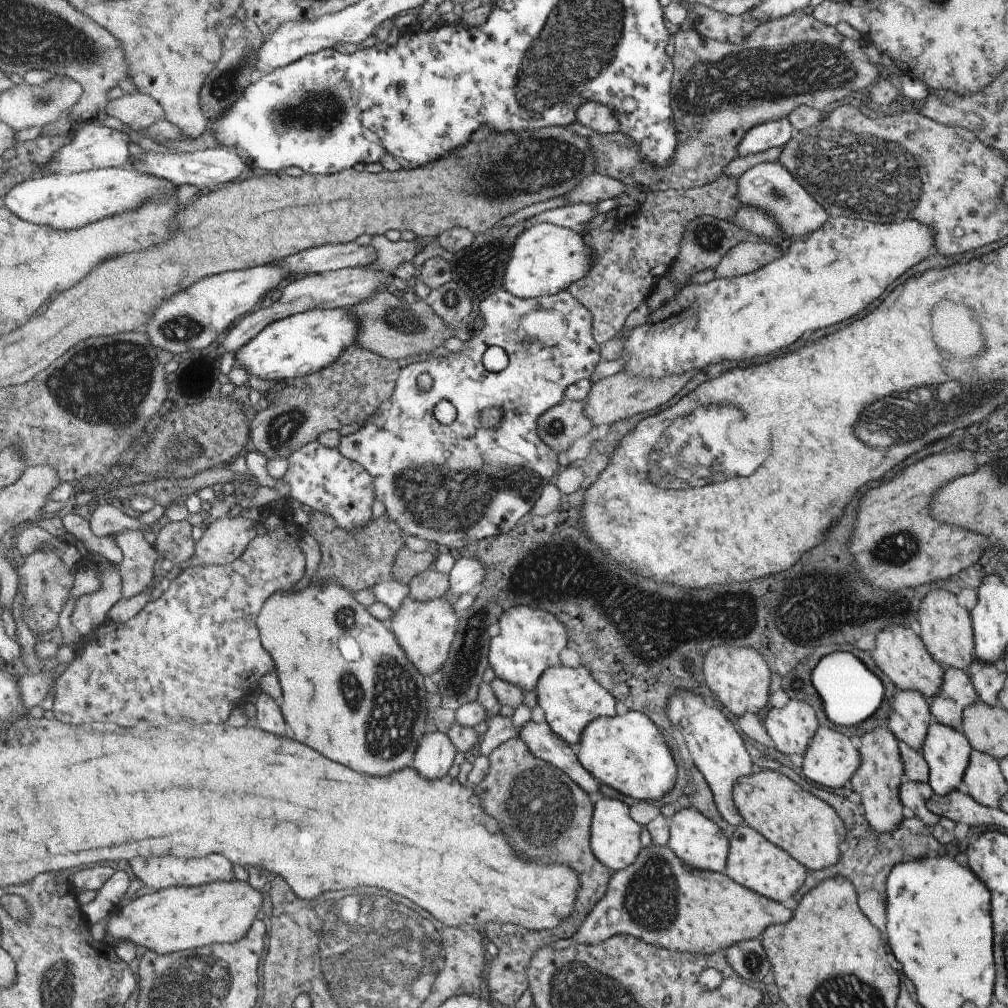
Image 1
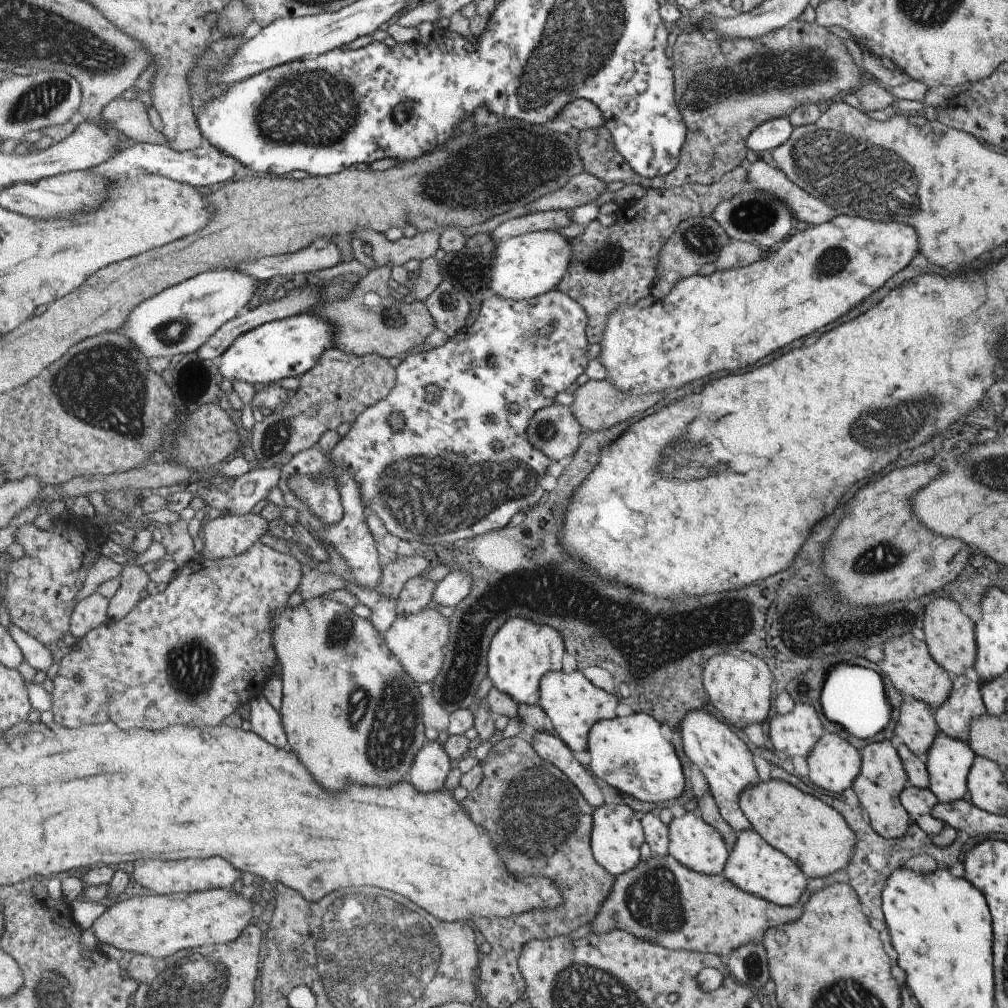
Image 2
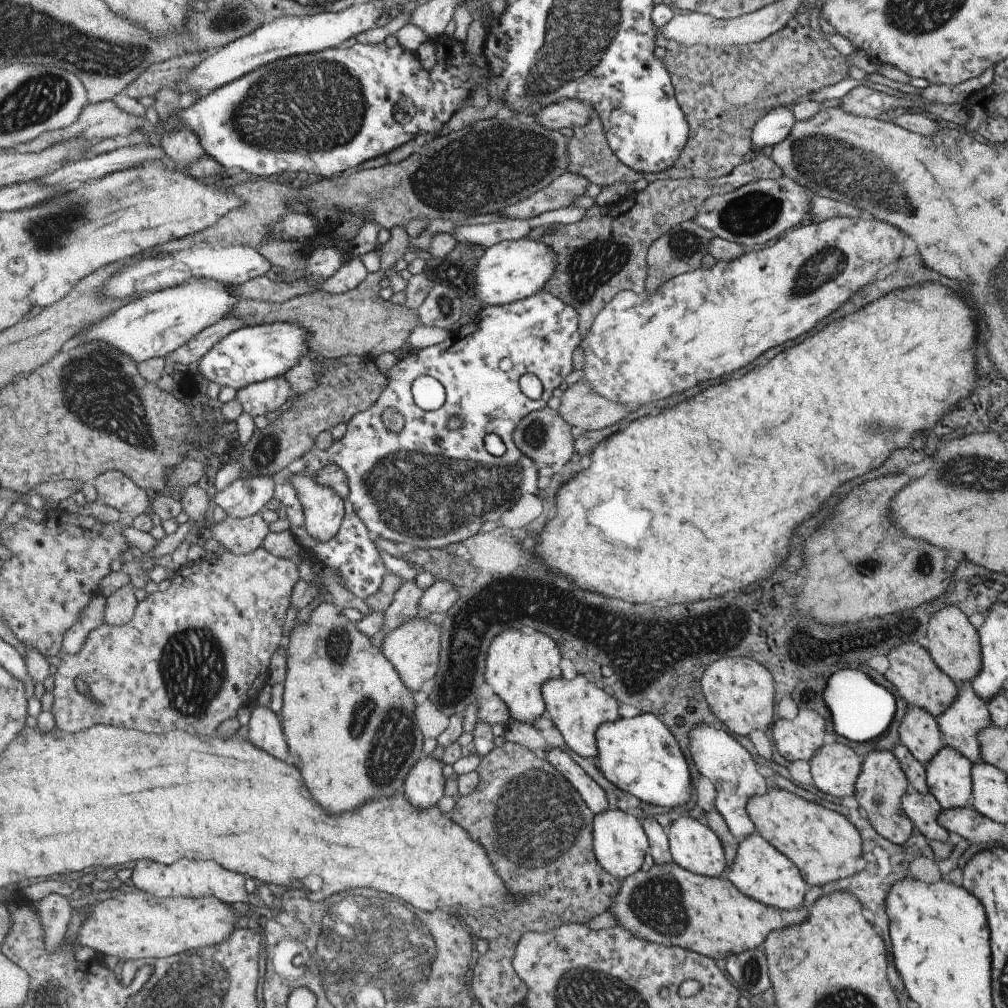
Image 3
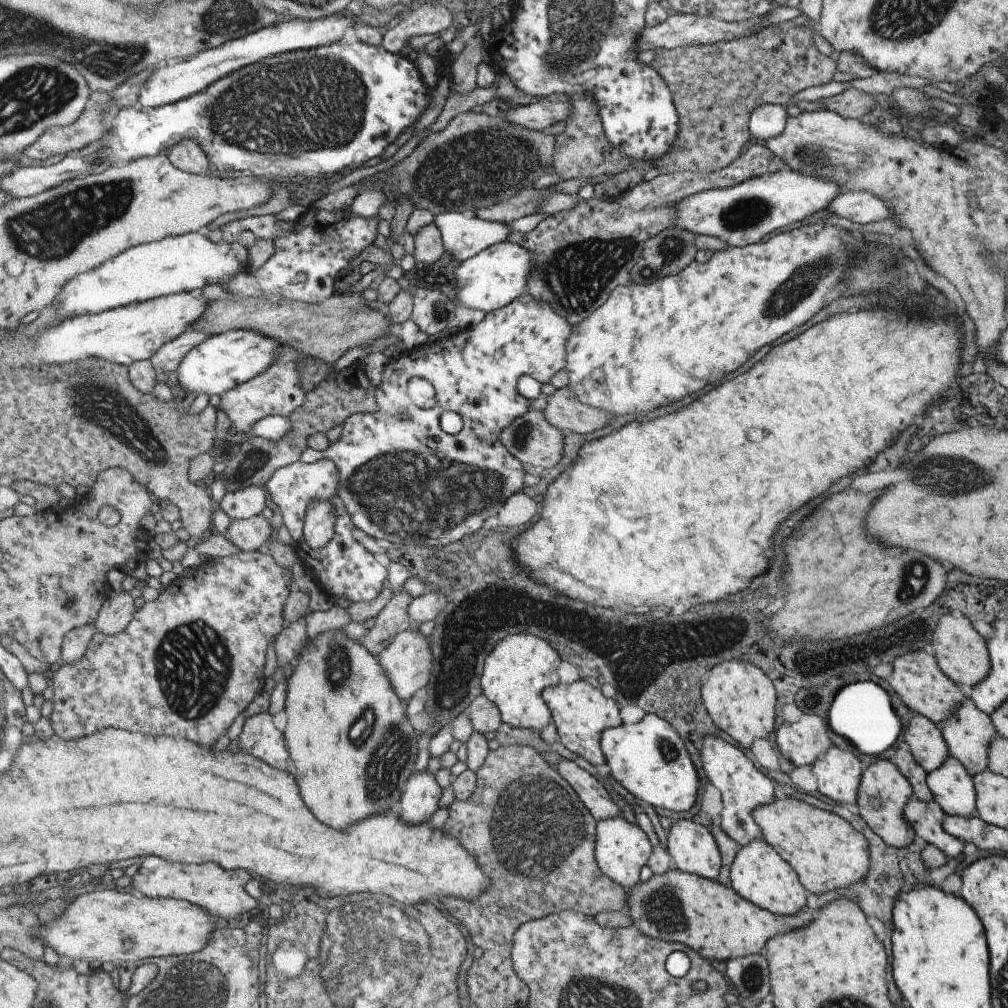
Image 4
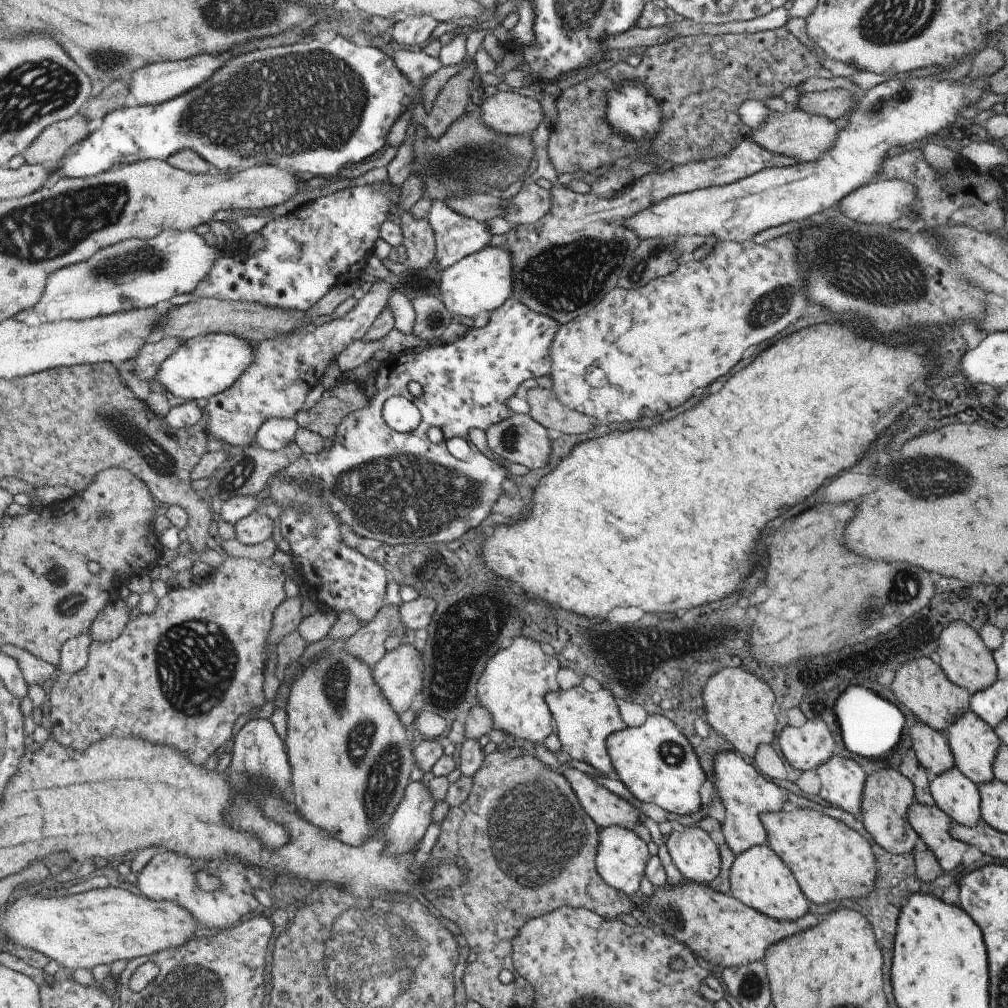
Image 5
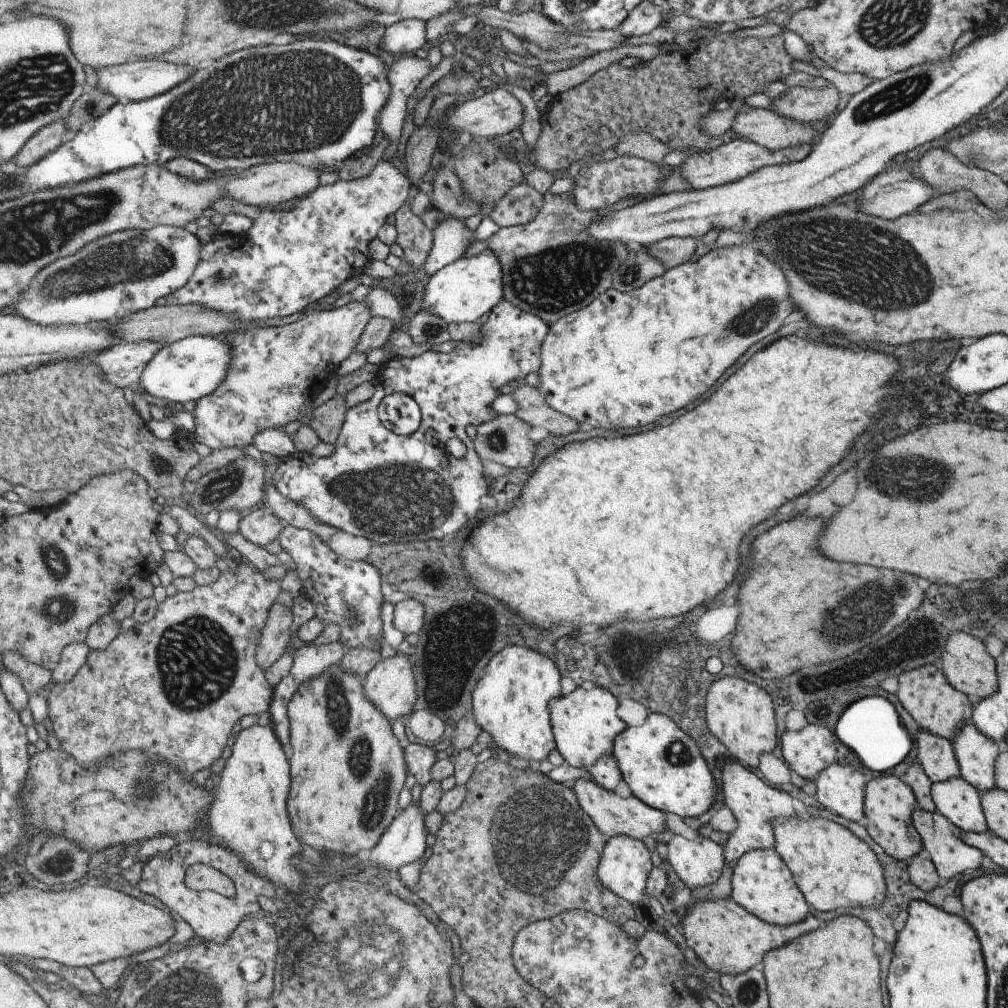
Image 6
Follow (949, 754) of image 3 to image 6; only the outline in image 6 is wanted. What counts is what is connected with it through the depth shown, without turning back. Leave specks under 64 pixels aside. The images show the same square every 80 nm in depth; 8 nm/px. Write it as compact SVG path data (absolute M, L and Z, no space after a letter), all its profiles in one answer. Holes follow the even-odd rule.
M959 777L930 783L930 797L935 811L942 814L962 831L987 830L980 807L980 793Z

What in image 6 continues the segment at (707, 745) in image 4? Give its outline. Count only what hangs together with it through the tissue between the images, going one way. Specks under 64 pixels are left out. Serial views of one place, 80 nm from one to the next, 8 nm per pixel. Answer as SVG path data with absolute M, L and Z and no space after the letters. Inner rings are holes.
M725 761L721 768L721 794L723 804L731 811L736 827L728 834L722 855L733 867L736 860L749 849L768 849L774 846L771 823L774 818L795 815L791 805L792 795L780 788L771 787L759 779L739 761Z

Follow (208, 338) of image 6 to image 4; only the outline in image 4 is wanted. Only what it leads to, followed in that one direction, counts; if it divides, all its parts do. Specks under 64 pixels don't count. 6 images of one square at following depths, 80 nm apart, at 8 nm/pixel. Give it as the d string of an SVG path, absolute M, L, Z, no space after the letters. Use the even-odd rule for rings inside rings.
M239 329L217 334L197 345L180 363L180 367L175 370L179 386L185 392L222 395L235 389L236 386L252 381L260 374L267 373L276 364L284 346L285 344L277 337L253 329Z

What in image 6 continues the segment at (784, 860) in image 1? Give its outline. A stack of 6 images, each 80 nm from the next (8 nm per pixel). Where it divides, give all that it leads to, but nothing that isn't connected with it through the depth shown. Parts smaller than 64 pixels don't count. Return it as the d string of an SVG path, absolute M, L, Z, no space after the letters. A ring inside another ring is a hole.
M773 847L749 849L736 860L730 876L729 898L755 917L779 926L799 922L807 916L807 910L811 910L811 906L807 906L801 891L793 882L789 869Z

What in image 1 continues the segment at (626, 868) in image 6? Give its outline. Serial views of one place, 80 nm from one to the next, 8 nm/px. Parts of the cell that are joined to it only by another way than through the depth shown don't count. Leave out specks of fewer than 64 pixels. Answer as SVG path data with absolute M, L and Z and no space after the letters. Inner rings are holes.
M615 798L596 801L591 820L590 846L597 860L609 870L618 871L629 866L639 852L639 826L627 816L627 805Z

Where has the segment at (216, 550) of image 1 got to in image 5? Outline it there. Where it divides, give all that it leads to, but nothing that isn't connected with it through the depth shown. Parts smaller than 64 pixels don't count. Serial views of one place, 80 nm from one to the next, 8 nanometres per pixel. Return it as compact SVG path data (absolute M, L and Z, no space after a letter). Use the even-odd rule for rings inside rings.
M262 510L239 519L232 527L239 542L247 546L263 544L273 536L275 524L278 521L268 518Z

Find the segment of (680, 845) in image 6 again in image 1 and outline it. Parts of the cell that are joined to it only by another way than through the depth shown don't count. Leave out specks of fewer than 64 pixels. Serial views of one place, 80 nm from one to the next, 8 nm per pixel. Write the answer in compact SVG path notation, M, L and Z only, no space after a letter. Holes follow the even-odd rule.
M681 807L669 819L668 839L665 845L681 862L697 870L724 872L728 838L712 820L691 807Z

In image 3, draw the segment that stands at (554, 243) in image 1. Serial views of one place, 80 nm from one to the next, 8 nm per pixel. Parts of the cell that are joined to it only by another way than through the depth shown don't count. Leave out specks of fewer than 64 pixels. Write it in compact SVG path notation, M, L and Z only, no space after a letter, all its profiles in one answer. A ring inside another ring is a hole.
M513 239L489 247L480 258L476 274L476 297L487 305L506 305L543 292L557 270L556 252L541 239Z

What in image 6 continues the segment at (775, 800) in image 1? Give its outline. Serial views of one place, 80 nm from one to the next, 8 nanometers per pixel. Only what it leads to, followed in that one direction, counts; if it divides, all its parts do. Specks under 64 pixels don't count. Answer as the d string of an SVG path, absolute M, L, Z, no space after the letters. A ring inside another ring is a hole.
M818 816L779 817L770 825L773 848L811 908L833 915L853 907L876 907L883 902L886 888L877 855L850 830Z

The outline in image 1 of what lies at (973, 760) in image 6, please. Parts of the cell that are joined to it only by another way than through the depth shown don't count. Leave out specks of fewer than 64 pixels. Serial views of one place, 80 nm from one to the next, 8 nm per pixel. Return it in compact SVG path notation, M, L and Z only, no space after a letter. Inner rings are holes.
M947 667L943 671L940 690L928 699L928 709L938 723L959 729L962 708L975 699L975 689L965 672Z

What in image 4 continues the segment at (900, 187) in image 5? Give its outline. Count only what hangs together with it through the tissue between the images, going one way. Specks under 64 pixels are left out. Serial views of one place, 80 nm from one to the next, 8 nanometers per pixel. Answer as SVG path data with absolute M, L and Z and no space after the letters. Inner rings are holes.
M863 191L837 194L826 204L826 208L827 210L823 208L821 215L839 216L855 224L890 218L884 204L876 196Z

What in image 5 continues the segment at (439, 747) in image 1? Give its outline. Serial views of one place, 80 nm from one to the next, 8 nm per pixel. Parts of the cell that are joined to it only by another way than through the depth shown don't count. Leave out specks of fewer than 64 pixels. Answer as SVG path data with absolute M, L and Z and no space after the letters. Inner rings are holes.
M420 780L411 781L399 808L387 824L386 855L403 857L405 853L412 853L413 849L418 850L419 840L433 821L433 808L435 798L429 786Z

